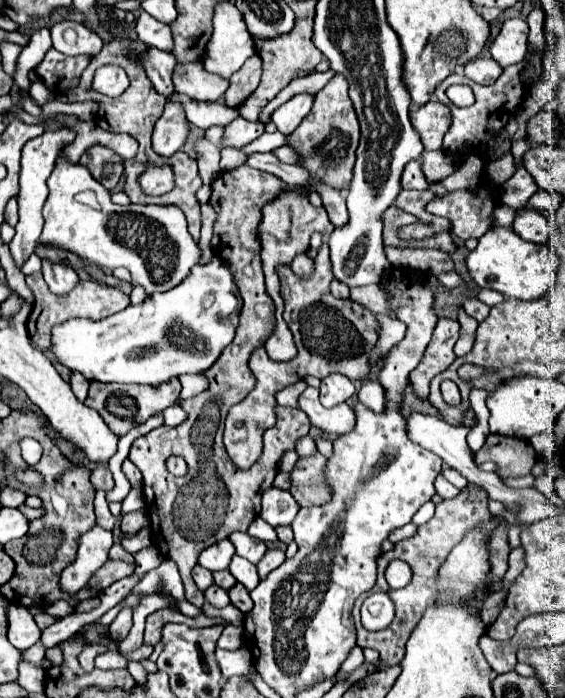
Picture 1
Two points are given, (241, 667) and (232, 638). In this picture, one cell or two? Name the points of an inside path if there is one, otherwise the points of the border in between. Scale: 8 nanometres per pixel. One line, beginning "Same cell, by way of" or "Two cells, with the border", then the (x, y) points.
Two cells, with the border (216, 647), (226, 648), (230, 651), (237, 651), (242, 645), (244, 645)

